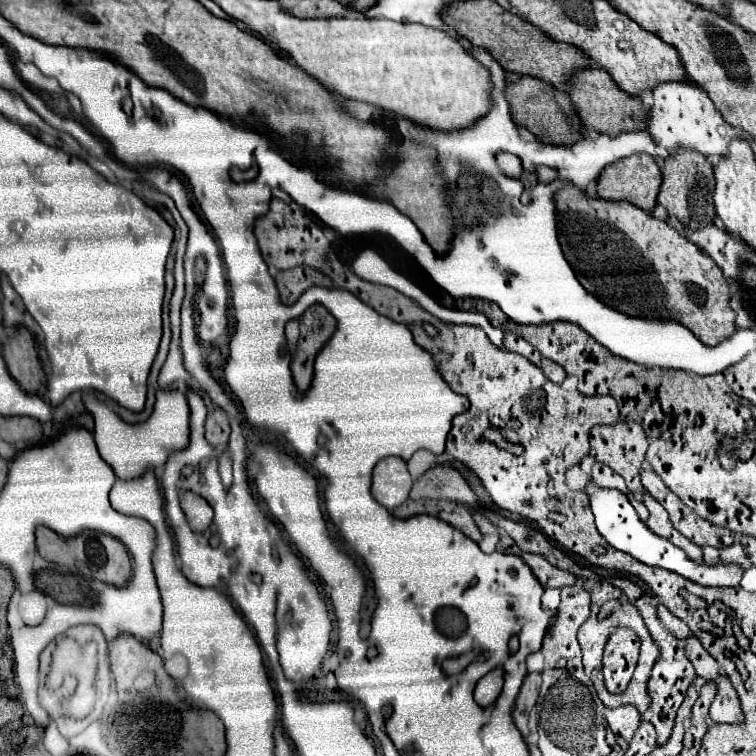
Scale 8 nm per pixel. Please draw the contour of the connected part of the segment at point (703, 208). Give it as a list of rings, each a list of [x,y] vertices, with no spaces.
[[[678,149],[678,153],[670,153],[666,157],[658,203],[666,207],[668,215],[678,217],[690,229],[706,227],[708,223],[714,221],[714,215],[716,215],[712,193],[714,193],[714,171],[706,155],[694,153],[694,149],[692,151]]]

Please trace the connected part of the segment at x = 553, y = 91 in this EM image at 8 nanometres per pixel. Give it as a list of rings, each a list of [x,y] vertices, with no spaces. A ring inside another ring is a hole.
[[[522,75],[514,83],[508,81],[506,83],[506,101],[510,105],[510,113],[514,117],[514,123],[526,127],[528,131],[532,131],[544,143],[570,145],[576,139],[580,139],[580,135],[584,131],[582,123],[580,123],[580,117],[576,115],[568,93],[562,91],[562,89],[552,87],[550,83],[546,83],[538,77]]]

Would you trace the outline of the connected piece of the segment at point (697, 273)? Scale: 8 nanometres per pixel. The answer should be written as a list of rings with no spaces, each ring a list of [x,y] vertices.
[[[570,183],[554,195],[554,203],[558,241],[566,255],[566,261],[576,271],[582,287],[596,295],[602,303],[634,317],[648,315],[648,319],[674,319],[688,327],[706,345],[716,345],[732,335],[736,329],[734,311],[728,305],[730,289],[728,281],[722,275],[722,269],[666,221],[652,217],[652,213],[646,213],[636,205],[630,205],[630,201],[602,201],[600,197],[588,197],[582,189]]]

